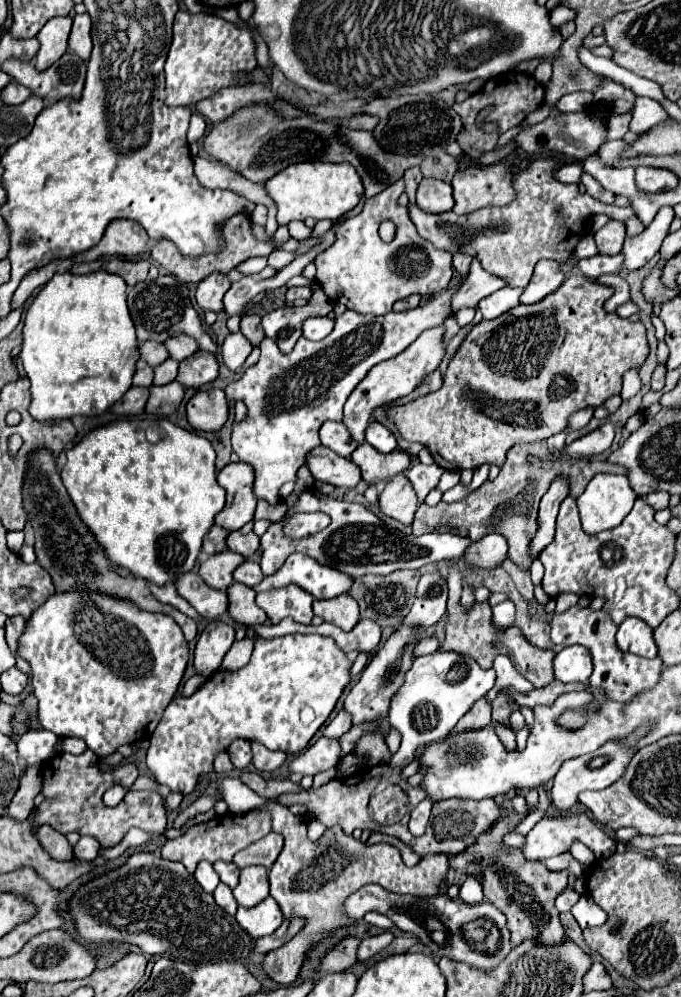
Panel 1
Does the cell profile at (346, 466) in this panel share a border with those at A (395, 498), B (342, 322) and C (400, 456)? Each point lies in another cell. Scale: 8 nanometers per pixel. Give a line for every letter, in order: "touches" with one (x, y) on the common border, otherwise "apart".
A: apart
B: touches (310, 451)
C: touches (358, 467)

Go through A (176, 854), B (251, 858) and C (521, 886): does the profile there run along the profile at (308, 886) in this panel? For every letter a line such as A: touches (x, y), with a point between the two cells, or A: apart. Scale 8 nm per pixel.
A: touches (270, 816)
B: touches (282, 847)
C: touches (446, 874)

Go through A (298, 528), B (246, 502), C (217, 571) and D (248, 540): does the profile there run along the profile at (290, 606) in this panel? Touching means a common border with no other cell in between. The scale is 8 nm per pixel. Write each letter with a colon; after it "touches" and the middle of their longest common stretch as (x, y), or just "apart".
A: apart
B: apart
C: apart
D: apart

